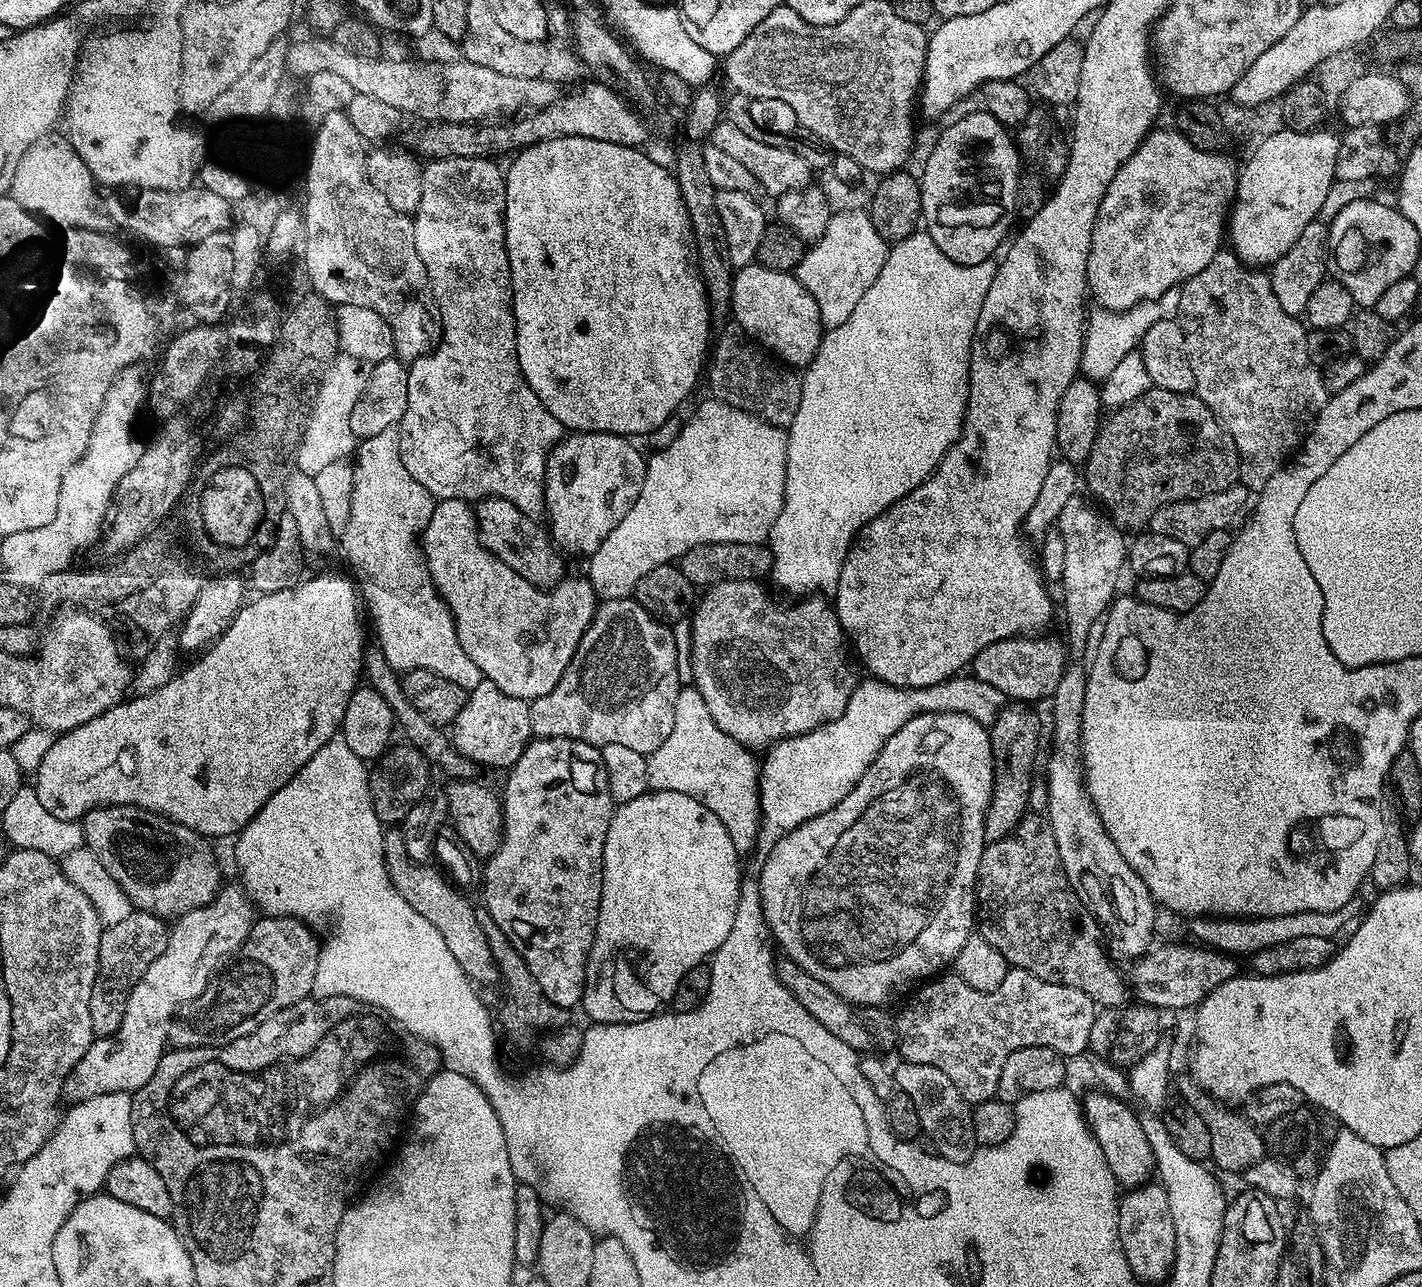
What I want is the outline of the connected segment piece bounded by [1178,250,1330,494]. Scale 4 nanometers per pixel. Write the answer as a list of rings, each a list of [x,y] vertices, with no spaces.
[[[1221,250],[1212,259],[1210,266],[1206,266],[1206,270],[1198,270],[1198,274],[1194,274],[1194,278],[1184,281],[1179,289],[1182,294],[1182,302],[1178,313],[1184,330],[1184,351],[1188,353],[1190,370],[1194,370],[1195,395],[1199,396],[1200,401],[1216,415],[1216,421],[1221,424],[1224,431],[1230,434],[1230,438],[1240,455],[1239,483],[1256,494],[1263,490],[1266,482],[1270,482],[1270,478],[1274,478],[1276,472],[1279,472],[1281,468],[1289,463],[1290,457],[1299,449],[1304,437],[1308,435],[1316,416],[1324,409],[1324,405],[1328,403],[1330,395],[1324,385],[1323,371],[1314,362],[1310,362],[1308,332],[1305,325],[1297,317],[1286,314],[1286,310],[1282,310],[1282,306],[1278,306],[1278,298],[1274,298],[1272,293],[1271,275],[1264,273],[1263,276],[1260,272],[1263,271],[1243,264],[1236,257],[1235,252]]]

